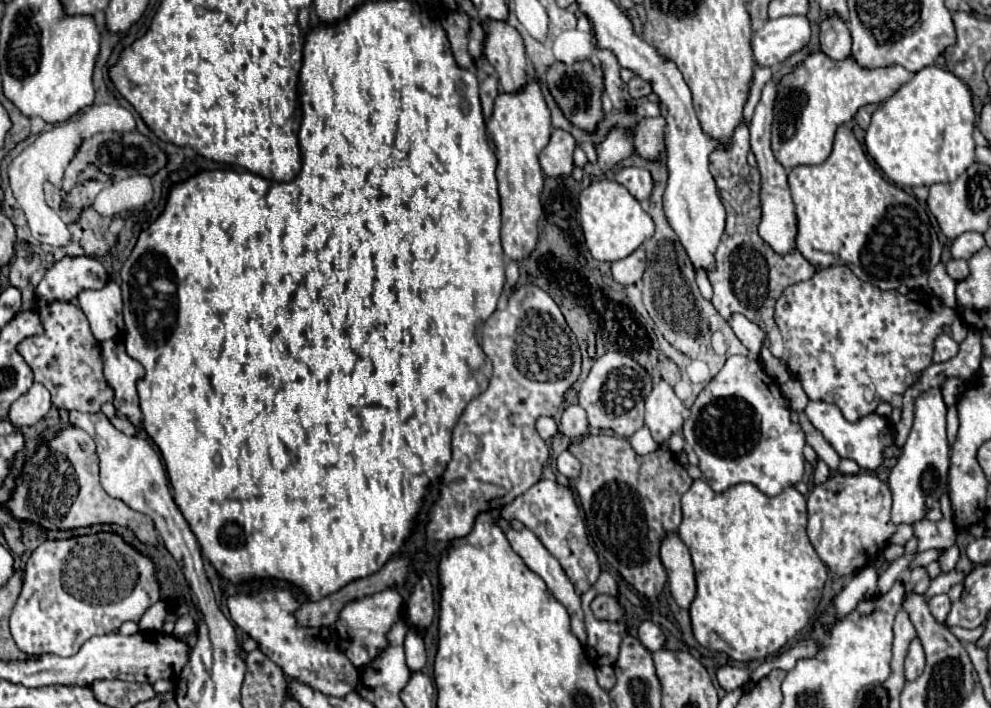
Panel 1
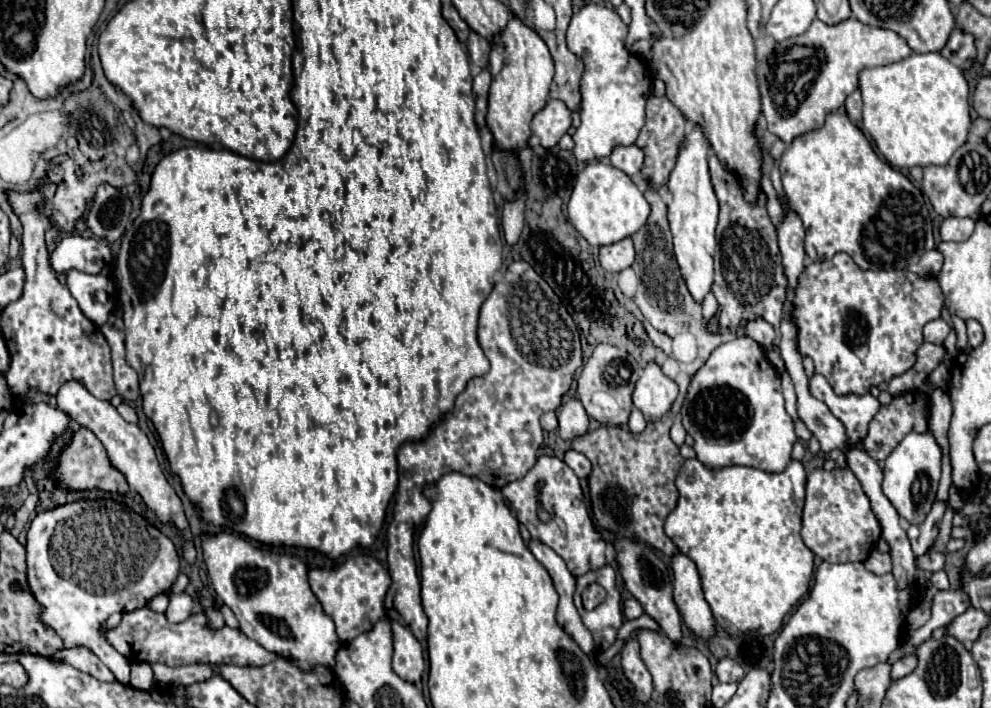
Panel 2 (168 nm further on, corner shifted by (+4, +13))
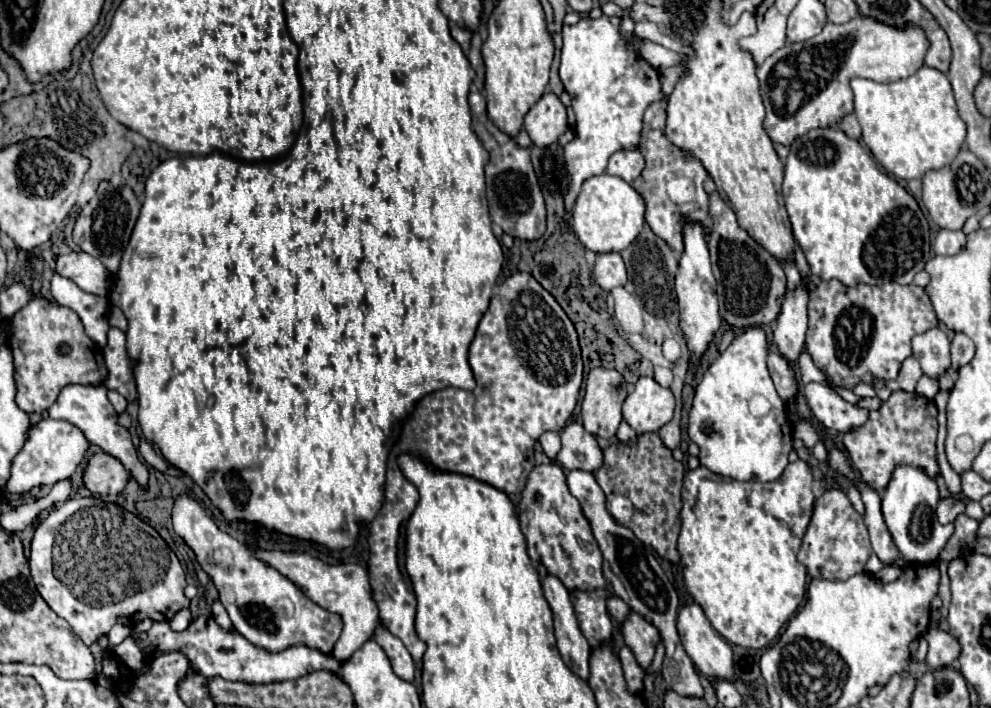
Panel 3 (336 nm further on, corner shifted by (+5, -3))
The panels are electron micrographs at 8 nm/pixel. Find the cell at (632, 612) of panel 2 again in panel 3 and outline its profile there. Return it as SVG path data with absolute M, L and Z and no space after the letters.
M608 596L608 612L618 622L624 622L624 618L628 616L628 604L624 604L624 600L620 600L618 596Z

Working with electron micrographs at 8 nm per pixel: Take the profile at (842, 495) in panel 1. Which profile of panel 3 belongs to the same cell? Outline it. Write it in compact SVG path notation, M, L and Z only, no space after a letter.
M826 490L814 506L814 516L806 530L802 548L798 552L798 562L806 566L812 578L824 580L846 580L858 572L864 572L864 564L872 554L868 530L862 516L850 504L846 492Z

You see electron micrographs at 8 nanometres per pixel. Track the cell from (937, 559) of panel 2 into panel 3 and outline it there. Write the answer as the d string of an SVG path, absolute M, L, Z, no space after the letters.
M885 565L881 569L880 575L878 573L878 578L880 578L882 582L888 583L897 580L901 575L902 568Z

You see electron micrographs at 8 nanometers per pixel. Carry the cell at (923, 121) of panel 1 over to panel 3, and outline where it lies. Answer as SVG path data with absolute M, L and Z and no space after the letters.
M922 66L916 74L890 84L852 78L850 86L854 90L854 114L862 126L862 140L890 174L902 180L922 178L928 170L944 168L956 158L966 138L966 124L958 116L946 74Z

